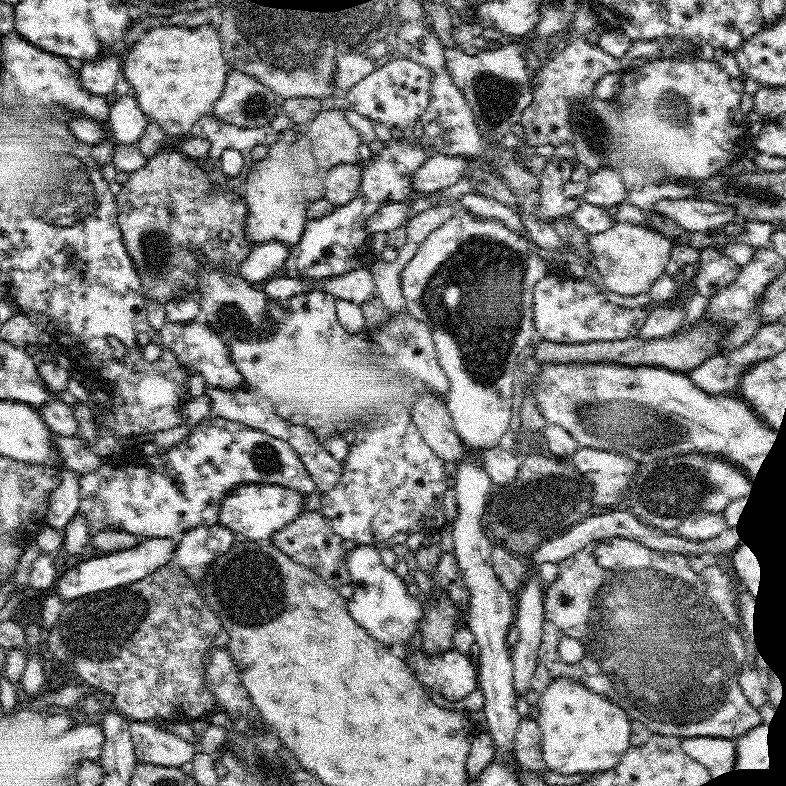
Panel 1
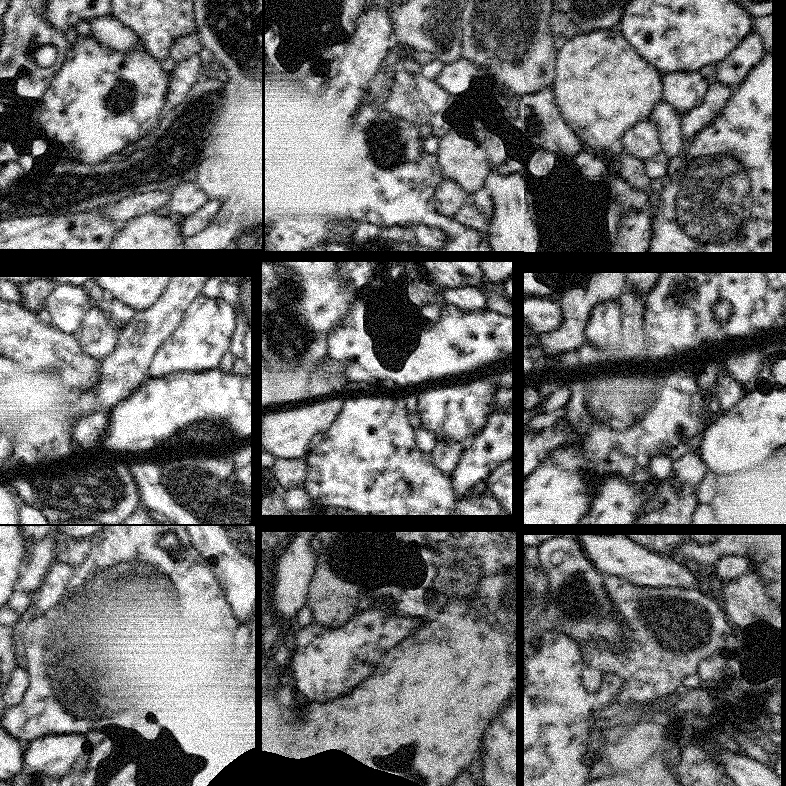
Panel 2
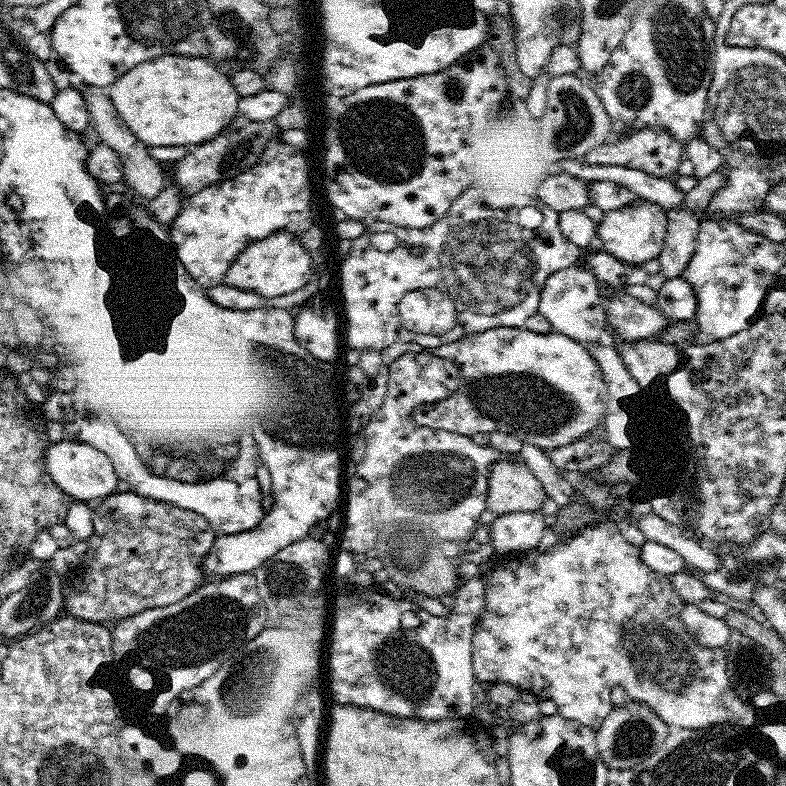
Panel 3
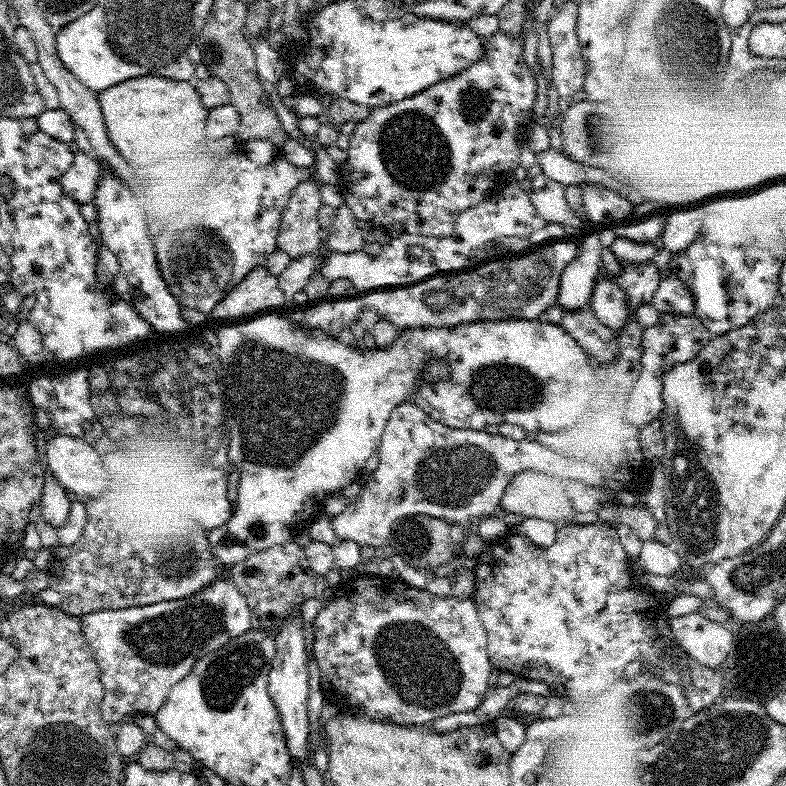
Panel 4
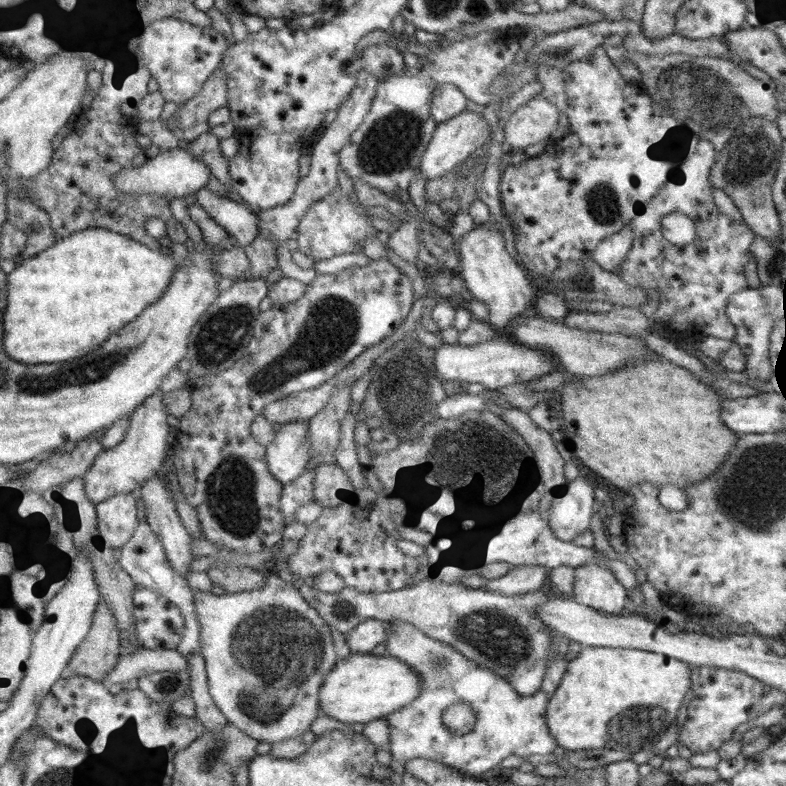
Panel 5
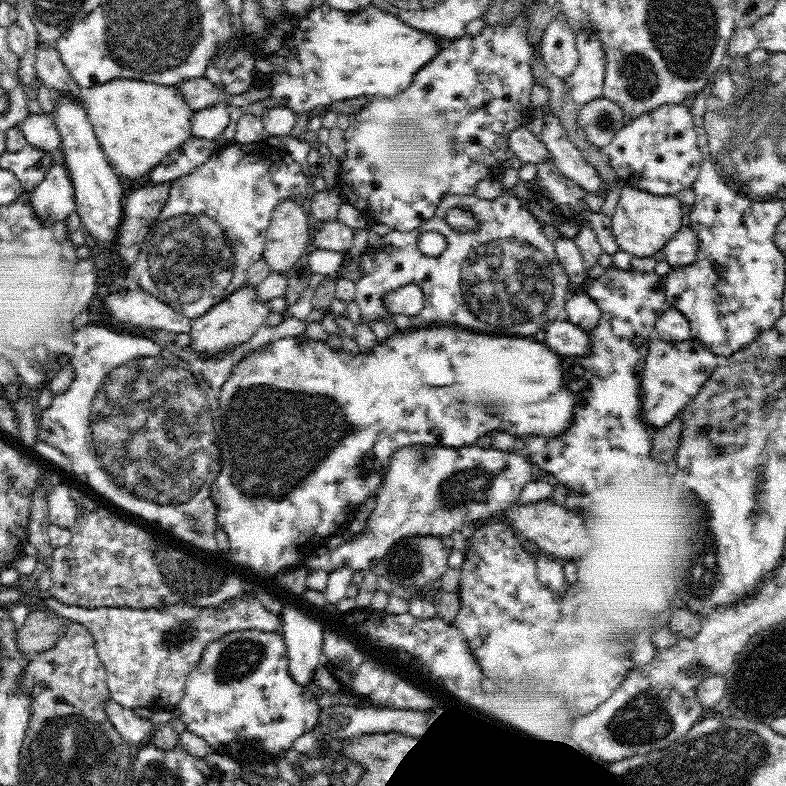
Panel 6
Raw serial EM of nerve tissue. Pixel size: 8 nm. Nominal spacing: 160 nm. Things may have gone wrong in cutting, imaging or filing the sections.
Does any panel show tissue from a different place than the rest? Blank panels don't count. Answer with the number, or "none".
5

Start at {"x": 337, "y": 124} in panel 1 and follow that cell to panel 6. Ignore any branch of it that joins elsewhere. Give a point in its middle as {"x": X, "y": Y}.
{"x": 287, "y": 238}

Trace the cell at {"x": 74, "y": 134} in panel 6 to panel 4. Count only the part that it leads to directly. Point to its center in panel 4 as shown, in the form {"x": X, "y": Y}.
{"x": 305, "y": 409}

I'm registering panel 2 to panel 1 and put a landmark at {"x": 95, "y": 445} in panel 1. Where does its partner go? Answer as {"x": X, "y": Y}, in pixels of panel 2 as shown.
{"x": 686, "y": 434}

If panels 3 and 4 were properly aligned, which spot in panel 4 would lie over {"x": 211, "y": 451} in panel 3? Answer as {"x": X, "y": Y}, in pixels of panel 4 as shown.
{"x": 189, "y": 437}

